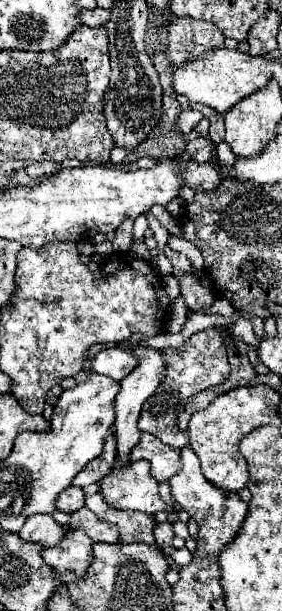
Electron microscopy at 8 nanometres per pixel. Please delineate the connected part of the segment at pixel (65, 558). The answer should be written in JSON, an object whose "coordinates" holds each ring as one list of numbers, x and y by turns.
{"coordinates":[[67,531,65,539,55,547,45,547,41,557,49,567,63,575,65,583,73,583,87,575,93,559,91,545,93,541,85,535,85,531]]}

